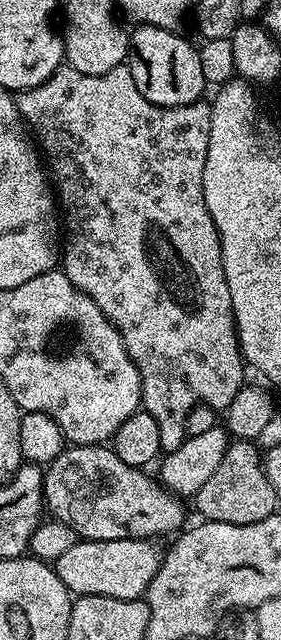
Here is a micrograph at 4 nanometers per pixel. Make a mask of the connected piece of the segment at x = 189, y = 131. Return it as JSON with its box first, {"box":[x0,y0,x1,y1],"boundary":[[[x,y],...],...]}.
{"box":[16,64,244,452],"boundary":[[[63,64],[58,67],[51,78],[44,80],[44,84],[31,90],[21,91],[16,101],[18,113],[22,115],[23,122],[32,131],[44,155],[44,162],[48,167],[53,189],[56,191],[56,202],[60,207],[60,222],[64,227],[64,237],[60,242],[60,269],[68,276],[68,280],[72,280],[75,288],[87,294],[102,309],[106,319],[120,332],[124,340],[124,348],[132,364],[136,364],[140,372],[141,409],[147,410],[152,420],[156,420],[156,425],[160,428],[162,451],[169,452],[180,448],[180,444],[188,437],[186,421],[193,409],[203,405],[210,406],[215,412],[225,411],[226,406],[232,404],[232,396],[236,396],[236,392],[240,392],[244,385],[244,379],[242,379],[244,359],[242,347],[238,345],[238,329],[234,327],[232,296],[228,292],[228,280],[224,276],[220,236],[208,212],[208,204],[204,204],[204,164],[208,156],[210,102],[199,100],[187,106],[152,104],[144,100],[144,96],[140,96],[140,88],[136,88],[136,80],[132,80],[132,72],[126,64],[112,68],[112,72],[104,72],[100,76],[88,76],[84,72],[76,72],[76,68]]]}

